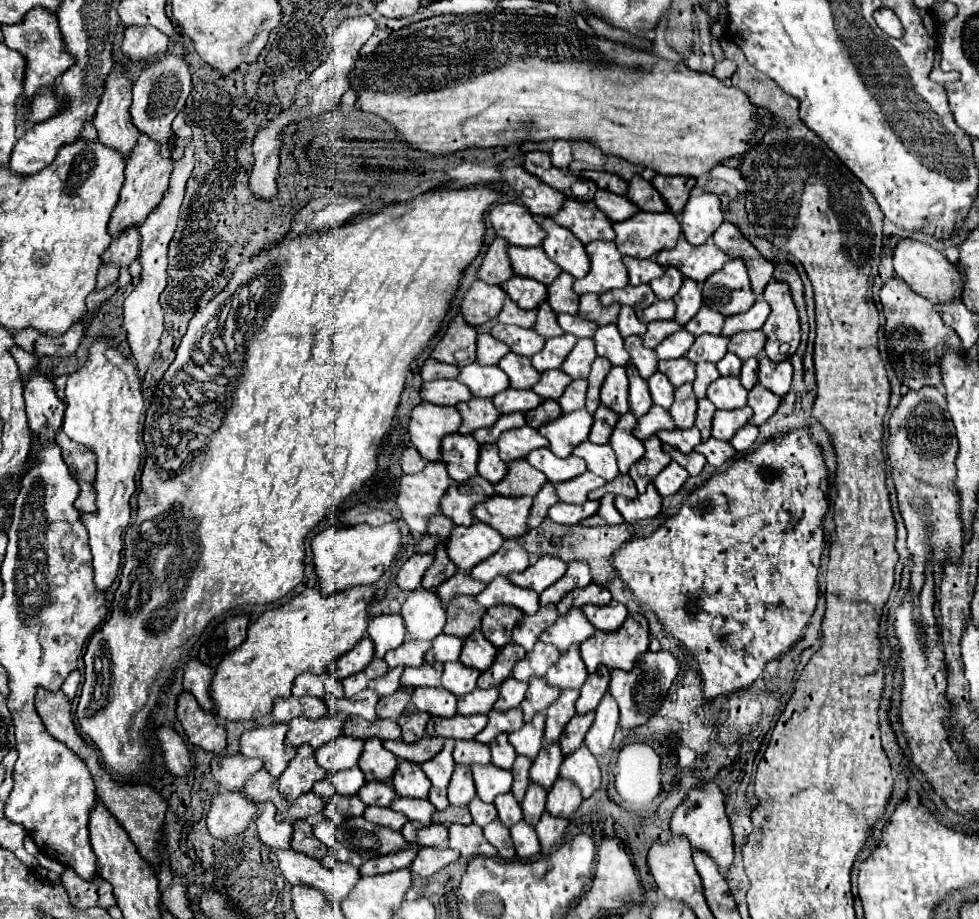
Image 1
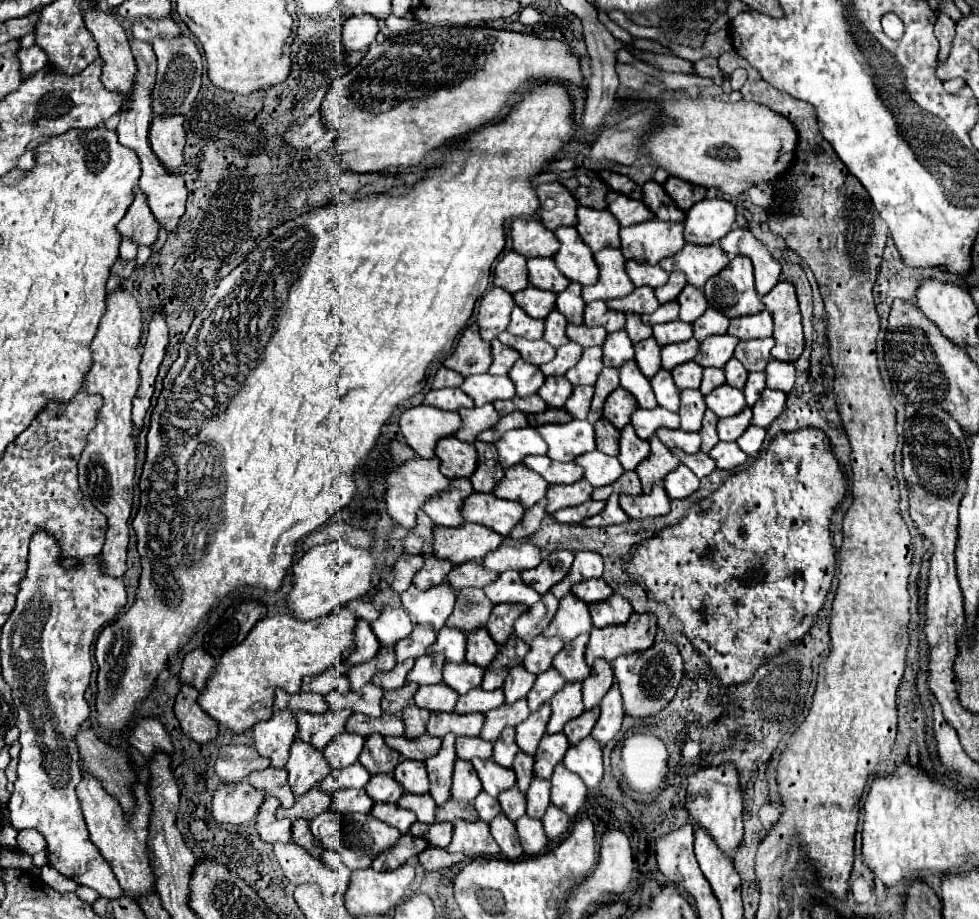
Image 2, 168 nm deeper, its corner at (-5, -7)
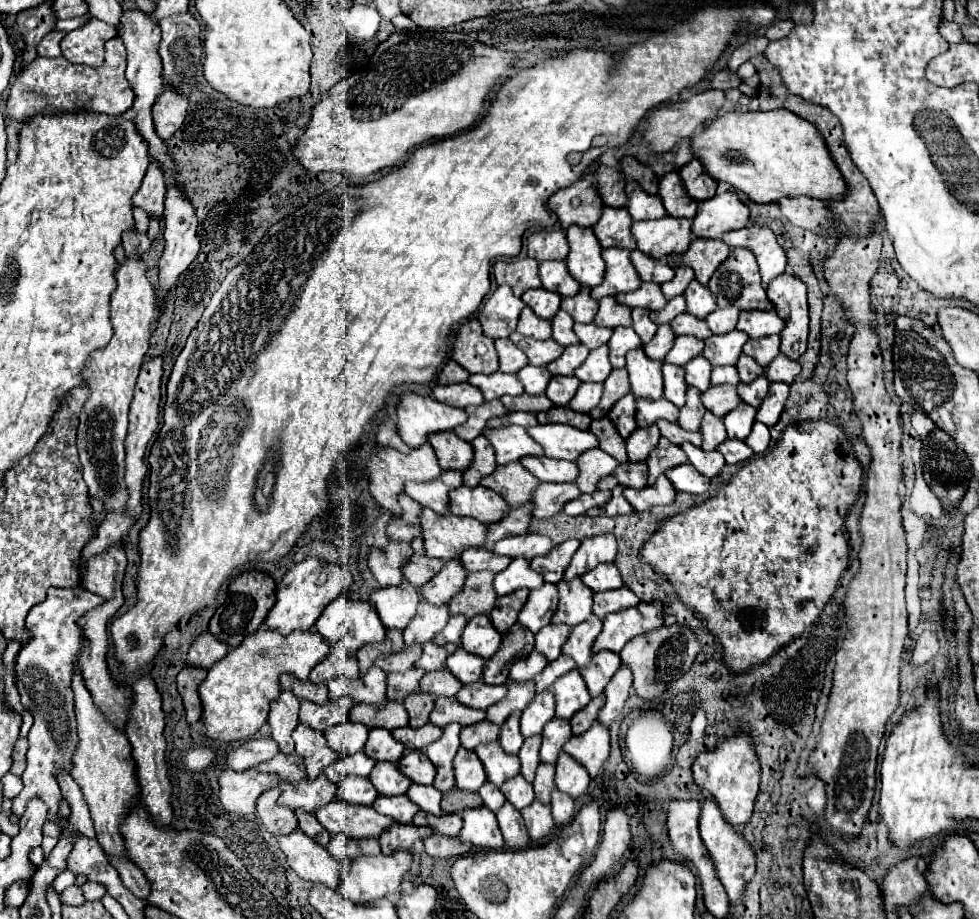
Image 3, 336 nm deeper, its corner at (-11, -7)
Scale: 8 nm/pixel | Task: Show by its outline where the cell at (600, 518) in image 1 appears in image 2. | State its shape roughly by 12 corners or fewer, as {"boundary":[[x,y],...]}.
{"boundary":[[611,494],[605,510],[585,520],[585,526],[623,524],[629,516],[619,506],[619,494]]}

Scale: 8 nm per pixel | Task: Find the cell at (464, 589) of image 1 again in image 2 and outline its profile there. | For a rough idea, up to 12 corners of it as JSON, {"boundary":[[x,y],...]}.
{"boundary":[[475,562],[455,566],[447,578],[455,592],[497,580]]}

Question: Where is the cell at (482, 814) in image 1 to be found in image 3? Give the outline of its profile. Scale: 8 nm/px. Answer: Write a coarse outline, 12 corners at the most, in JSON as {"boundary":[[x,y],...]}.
{"boundary":[[489,782],[479,788],[483,804],[493,812],[501,808],[505,796]]}

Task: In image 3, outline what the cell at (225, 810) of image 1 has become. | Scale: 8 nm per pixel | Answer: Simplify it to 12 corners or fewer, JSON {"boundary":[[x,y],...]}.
{"boundary":[[257,768],[219,776],[227,812],[253,814],[257,798],[279,784]]}

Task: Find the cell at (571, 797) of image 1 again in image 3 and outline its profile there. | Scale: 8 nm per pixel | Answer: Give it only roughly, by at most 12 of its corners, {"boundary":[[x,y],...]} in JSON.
{"boundary":[[569,754],[557,758],[555,784],[571,798],[589,786],[589,774]]}

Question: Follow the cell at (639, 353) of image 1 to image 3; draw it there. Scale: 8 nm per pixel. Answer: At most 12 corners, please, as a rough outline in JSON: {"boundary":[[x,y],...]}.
{"boundary":[[669,324],[657,328],[643,346],[651,360],[663,360],[671,350],[675,332]]}

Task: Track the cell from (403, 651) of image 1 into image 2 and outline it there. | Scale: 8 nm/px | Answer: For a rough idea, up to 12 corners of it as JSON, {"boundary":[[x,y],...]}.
{"boundary":[[415,626],[395,646],[397,664],[417,660],[435,642],[429,626]]}

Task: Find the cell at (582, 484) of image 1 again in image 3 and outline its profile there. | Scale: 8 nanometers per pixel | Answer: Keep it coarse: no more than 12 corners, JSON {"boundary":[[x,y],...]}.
{"boundary":[[543,482],[533,492],[533,516],[549,518],[581,496],[577,484]]}

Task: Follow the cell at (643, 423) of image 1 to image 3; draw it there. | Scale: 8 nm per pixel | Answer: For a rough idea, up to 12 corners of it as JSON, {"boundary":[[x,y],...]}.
{"boundary":[[637,398],[637,426],[665,418],[677,422],[679,410],[667,400]]}

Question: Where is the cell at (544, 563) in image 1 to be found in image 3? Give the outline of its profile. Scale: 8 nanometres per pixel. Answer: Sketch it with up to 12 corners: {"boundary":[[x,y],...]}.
{"boundary":[[579,540],[561,542],[533,558],[531,568],[557,584],[571,562]]}

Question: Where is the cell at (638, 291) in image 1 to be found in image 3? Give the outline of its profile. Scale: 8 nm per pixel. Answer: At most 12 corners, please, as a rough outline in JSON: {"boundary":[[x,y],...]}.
{"boundary":[[643,282],[639,290],[617,294],[629,308],[661,310],[667,300],[661,286]]}

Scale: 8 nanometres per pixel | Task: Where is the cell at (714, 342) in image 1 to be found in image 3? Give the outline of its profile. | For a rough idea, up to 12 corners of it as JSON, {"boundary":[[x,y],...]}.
{"boundary":[[741,330],[705,340],[703,356],[713,366],[739,360],[749,336]]}

